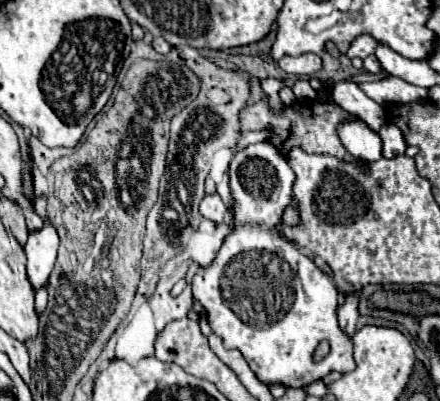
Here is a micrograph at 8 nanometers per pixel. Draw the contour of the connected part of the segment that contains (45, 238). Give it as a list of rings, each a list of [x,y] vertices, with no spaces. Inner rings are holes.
[[[47,220],[41,232],[29,234],[29,240],[25,244],[27,278],[35,292],[47,284],[49,272],[53,270],[53,264],[57,258],[57,246],[59,246],[57,232],[53,230],[53,226],[49,226]]]

